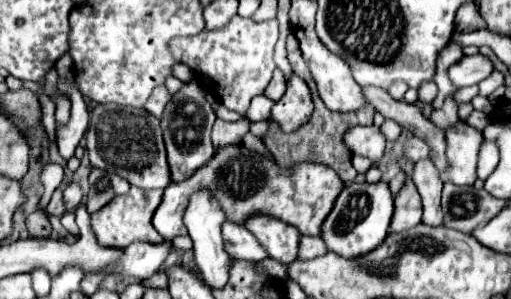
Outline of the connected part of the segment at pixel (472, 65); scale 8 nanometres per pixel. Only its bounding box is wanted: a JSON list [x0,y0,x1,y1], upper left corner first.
[448,54,494,88]

